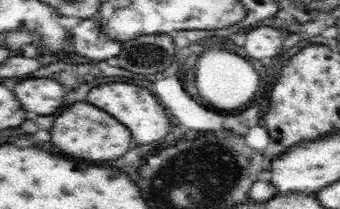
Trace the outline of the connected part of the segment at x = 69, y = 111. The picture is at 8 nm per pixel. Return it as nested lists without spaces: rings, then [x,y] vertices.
[[[84,101],[68,105],[64,109],[64,113],[60,117],[56,117],[50,133],[52,133],[52,143],[58,149],[62,149],[64,155],[94,161],[94,163],[122,157],[130,149],[130,143],[132,143],[130,131],[118,119],[110,117],[110,113],[98,109],[90,103],[84,103]]]

